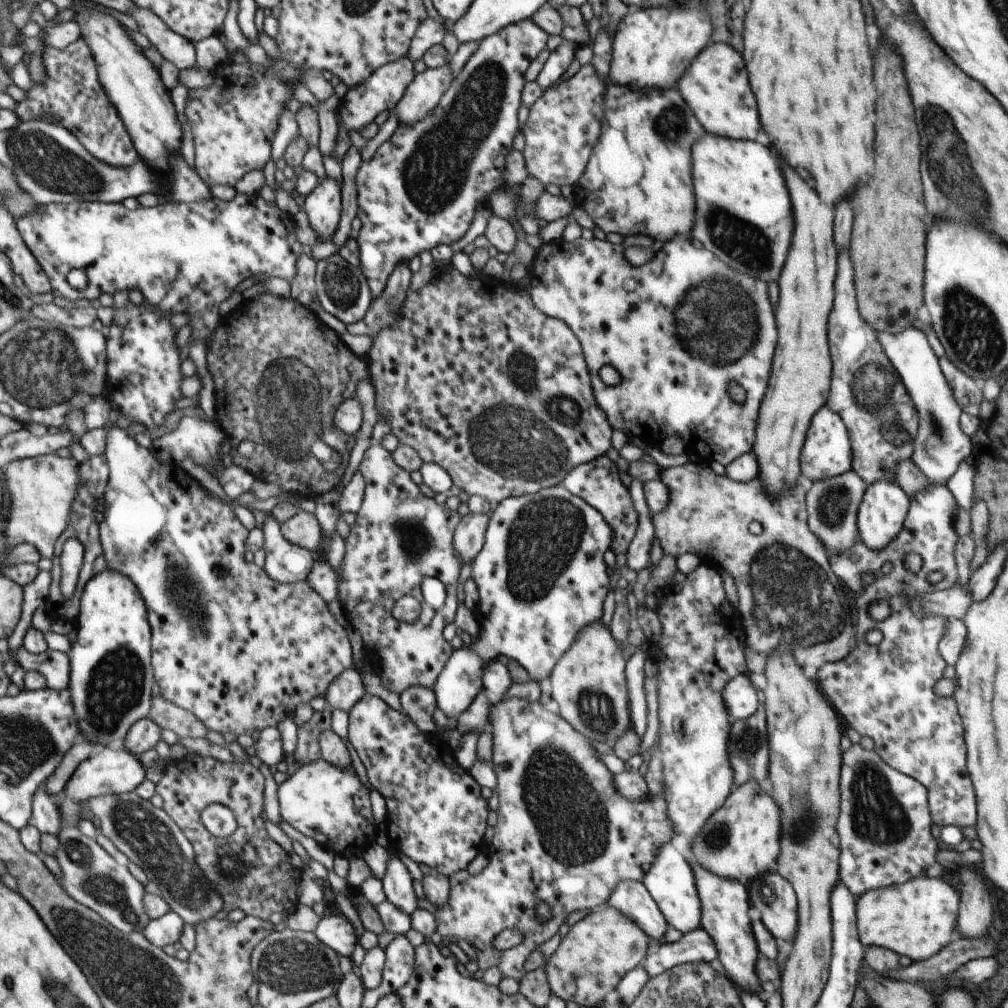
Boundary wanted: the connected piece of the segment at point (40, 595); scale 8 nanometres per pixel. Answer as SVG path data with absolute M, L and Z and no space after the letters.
M40 570L30 584L23 586L25 602L22 605L21 621L14 629L14 634L8 637L8 654L16 654L16 650L23 646L24 635L28 632L28 628L32 627L32 614L47 603L51 582L51 572Z

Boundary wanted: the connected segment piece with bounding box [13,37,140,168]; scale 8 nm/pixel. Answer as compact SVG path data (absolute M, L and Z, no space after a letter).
M79 37L63 50L46 48L43 50L42 62L46 68L46 80L42 84L36 83L26 91L26 98L20 100L13 110L16 116L22 121L31 121L50 114L58 118L58 122L62 122L62 127L73 131L90 154L108 166L114 168L132 166L140 155L134 146L132 136L126 130L120 112L110 102L105 87L101 85L97 62L94 62L93 53L84 42L84 38Z

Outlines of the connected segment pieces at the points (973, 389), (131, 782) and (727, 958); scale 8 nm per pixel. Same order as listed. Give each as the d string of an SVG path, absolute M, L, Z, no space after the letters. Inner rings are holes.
M947 356L939 358L939 365L946 377L948 386L952 388L961 412L979 417L980 405L985 401L982 394L982 383L966 376L962 370L958 370Z
M104 747L102 752L95 756L88 757L70 777L70 780L64 786L60 797L57 799L60 816L67 818L75 816L80 818L84 802L97 796L106 796L106 794L124 794L134 791L138 785L141 785L146 779L145 768L142 766L137 755L129 750L111 750Z
M698 862L689 864L694 872L695 884L700 896L702 908L701 927L714 940L718 949L717 964L732 979L740 990L759 994L762 992L760 980L756 978L756 962L758 962L758 944L752 934L752 924L748 911L750 910L749 894L745 884L738 880L720 878L708 870L704 870Z

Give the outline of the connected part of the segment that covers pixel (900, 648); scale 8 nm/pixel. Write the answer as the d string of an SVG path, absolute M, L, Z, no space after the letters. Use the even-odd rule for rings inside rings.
M946 485L928 486L914 494L910 502L902 532L886 548L870 550L858 540L850 550L830 556L834 574L858 594L856 648L844 660L813 670L818 672L813 678L826 700L844 718L842 722L861 736L872 738L875 751L886 764L926 786L933 824L974 828L976 798L970 776L964 774L968 770L962 720L954 698L942 698L933 691L947 665L940 656L938 642L944 638L948 619L910 612L910 598L953 587L958 580L954 559L959 538L954 522L957 502ZM909 552L915 552L924 562L917 574L904 566ZM932 572L942 573L942 580L930 583L928 575ZM864 573L875 577L872 584L864 586L860 582L860 574ZM870 630L882 632L880 644L871 645L864 640Z

